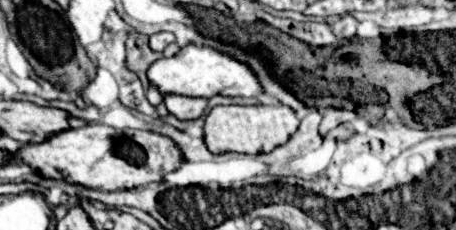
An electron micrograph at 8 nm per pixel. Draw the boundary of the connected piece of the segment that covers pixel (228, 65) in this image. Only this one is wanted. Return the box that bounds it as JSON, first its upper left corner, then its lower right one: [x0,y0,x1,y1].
[147,45,263,97]

